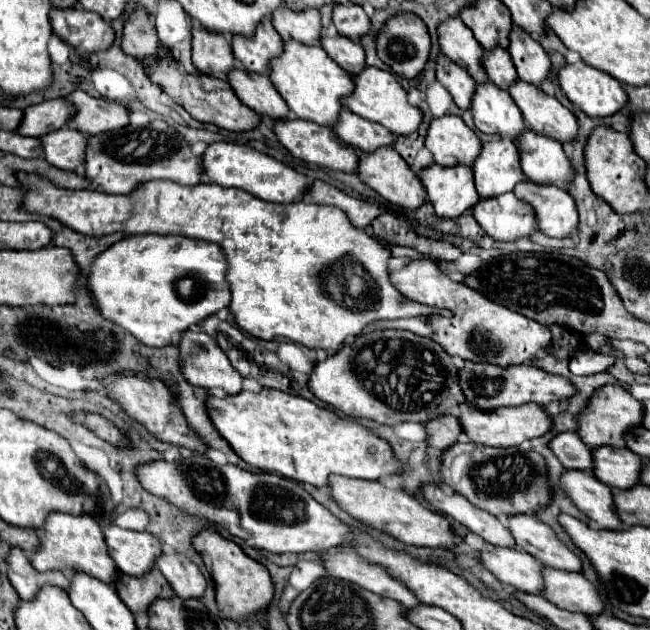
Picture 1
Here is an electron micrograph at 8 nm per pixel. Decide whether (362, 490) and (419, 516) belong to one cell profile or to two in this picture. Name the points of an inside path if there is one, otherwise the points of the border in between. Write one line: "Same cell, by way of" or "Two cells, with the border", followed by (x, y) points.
Same cell, by way of (400, 514)

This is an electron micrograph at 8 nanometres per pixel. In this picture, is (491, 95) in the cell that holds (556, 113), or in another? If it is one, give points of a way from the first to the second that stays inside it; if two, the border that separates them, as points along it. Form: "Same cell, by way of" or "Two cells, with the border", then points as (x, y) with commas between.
Two cells, with the border (508, 90), (509, 95), (513, 98), (514, 104), (517, 105), (517, 107), (521, 110), (523, 119), (525, 120), (527, 127)

